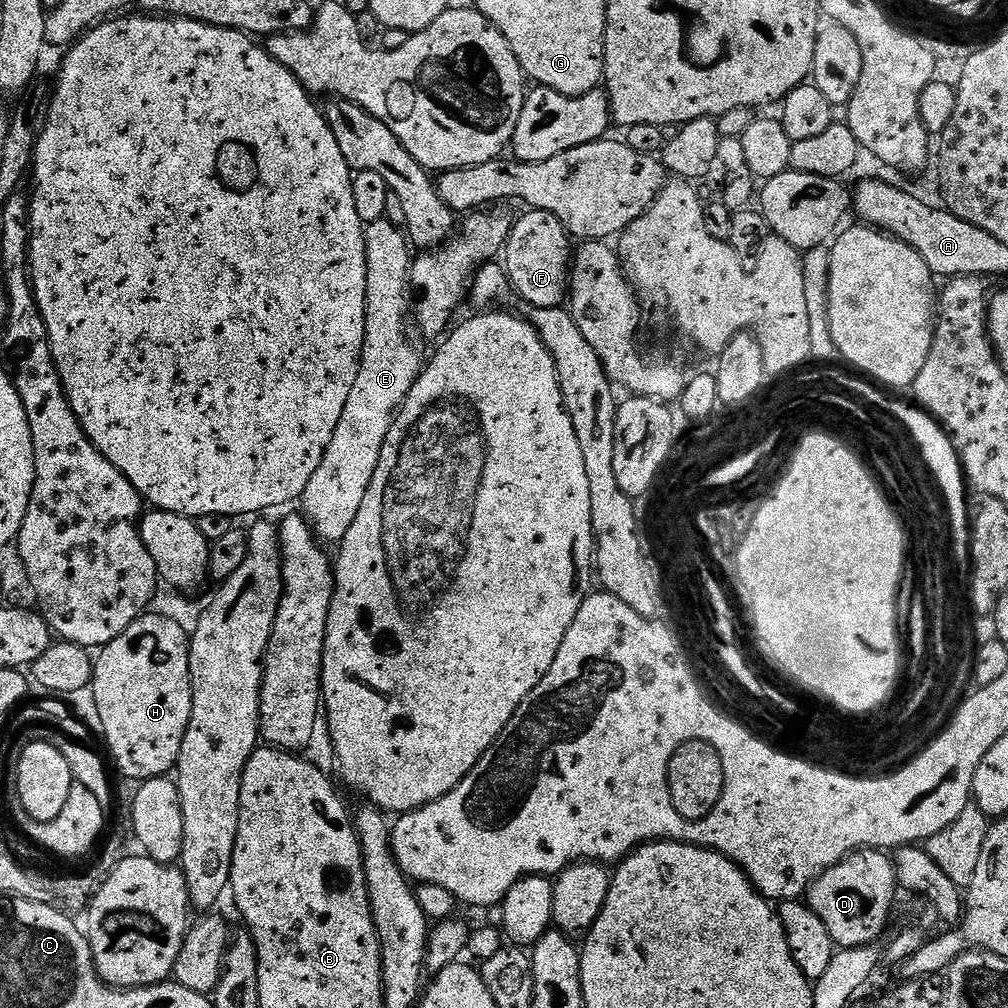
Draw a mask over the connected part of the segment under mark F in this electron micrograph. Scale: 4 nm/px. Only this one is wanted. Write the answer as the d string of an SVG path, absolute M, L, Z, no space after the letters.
M527 209L526 214L518 216L512 225L511 233L504 246L502 262L508 279L518 296L522 296L532 308L552 309L561 307L568 298L569 275L571 273L572 257L574 248L572 238L568 235L562 222L549 211Z

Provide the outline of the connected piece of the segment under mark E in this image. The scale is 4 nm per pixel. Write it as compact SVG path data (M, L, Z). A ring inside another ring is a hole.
M387 219L367 225L364 237L368 263L366 334L358 379L354 382L354 390L350 390L346 410L342 410L338 430L334 430L334 438L330 438L330 446L326 446L318 470L314 470L314 478L306 482L302 497L303 515L317 537L328 546L339 545L346 538L346 530L350 530L354 518L358 518L362 498L366 498L374 470L378 470L378 458L386 434L390 434L396 413L422 371L420 352L407 336L408 324L410 328L410 273L414 259L413 253L408 253L410 241Z

